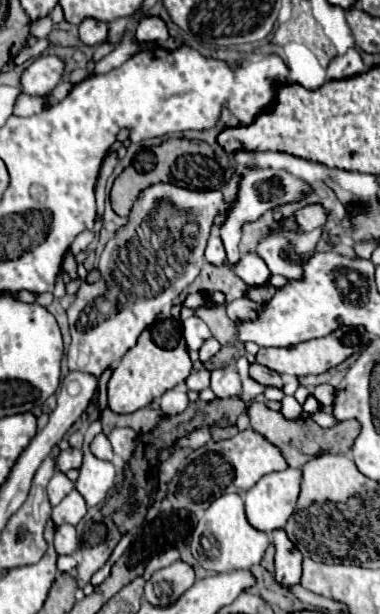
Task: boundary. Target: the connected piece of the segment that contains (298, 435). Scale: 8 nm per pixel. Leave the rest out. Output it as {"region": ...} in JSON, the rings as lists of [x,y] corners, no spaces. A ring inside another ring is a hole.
{"region":[[[252,402],[248,408],[248,418],[250,418],[250,428],[258,434],[262,434],[268,442],[272,442],[286,458],[288,466],[290,468],[302,468],[304,462],[308,462],[310,458],[314,458],[316,454],[324,454],[324,452],[334,452],[334,454],[348,454],[350,446],[352,446],[352,440],[356,438],[358,434],[358,428],[360,424],[356,420],[348,420],[348,422],[342,422],[340,426],[336,428],[330,428],[330,430],[324,430],[320,428],[310,416],[302,416],[298,420],[284,420],[280,412],[272,412],[266,408],[266,404],[260,404],[260,402]]]}

